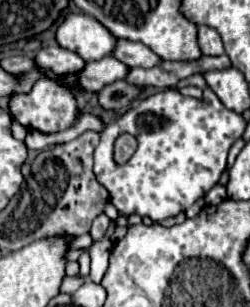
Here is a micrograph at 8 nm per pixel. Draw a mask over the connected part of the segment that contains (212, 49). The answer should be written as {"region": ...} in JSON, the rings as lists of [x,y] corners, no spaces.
{"region":[[[199,26],[199,48],[207,56],[221,56],[223,54],[223,42],[215,28],[211,26]]]}

